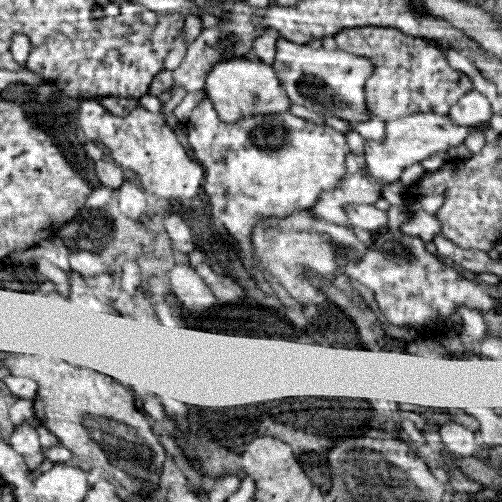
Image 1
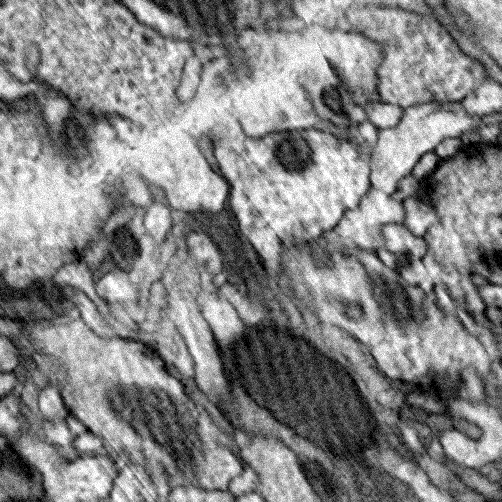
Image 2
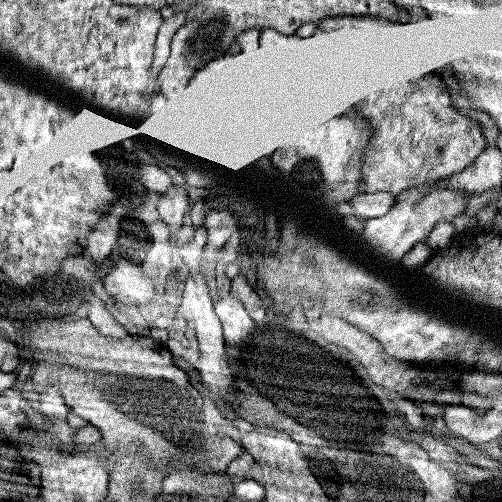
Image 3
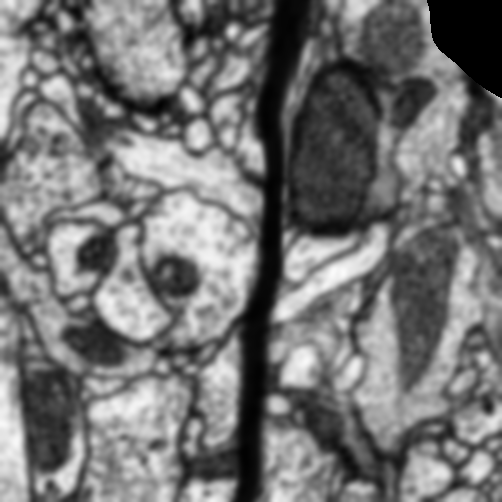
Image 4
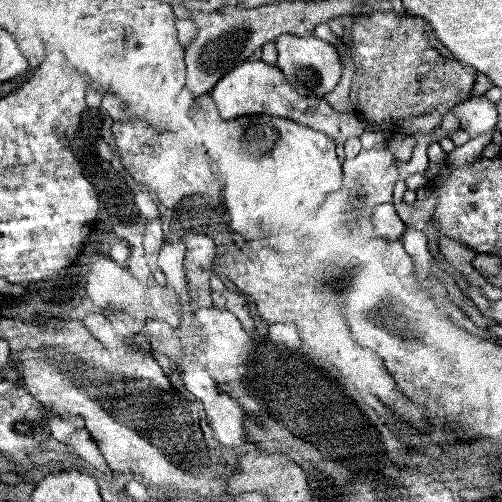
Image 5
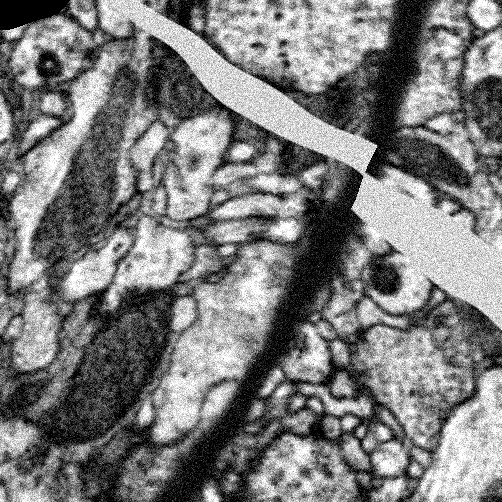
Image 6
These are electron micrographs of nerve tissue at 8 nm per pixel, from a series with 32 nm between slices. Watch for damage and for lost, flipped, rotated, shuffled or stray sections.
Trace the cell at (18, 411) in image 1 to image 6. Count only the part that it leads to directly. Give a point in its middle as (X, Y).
(52, 103)

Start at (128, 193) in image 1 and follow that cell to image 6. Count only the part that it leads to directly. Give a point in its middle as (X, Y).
(276, 184)

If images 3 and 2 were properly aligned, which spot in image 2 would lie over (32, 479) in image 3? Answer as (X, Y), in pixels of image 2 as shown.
(34, 483)

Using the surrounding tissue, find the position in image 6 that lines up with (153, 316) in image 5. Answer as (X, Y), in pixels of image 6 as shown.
(171, 193)

